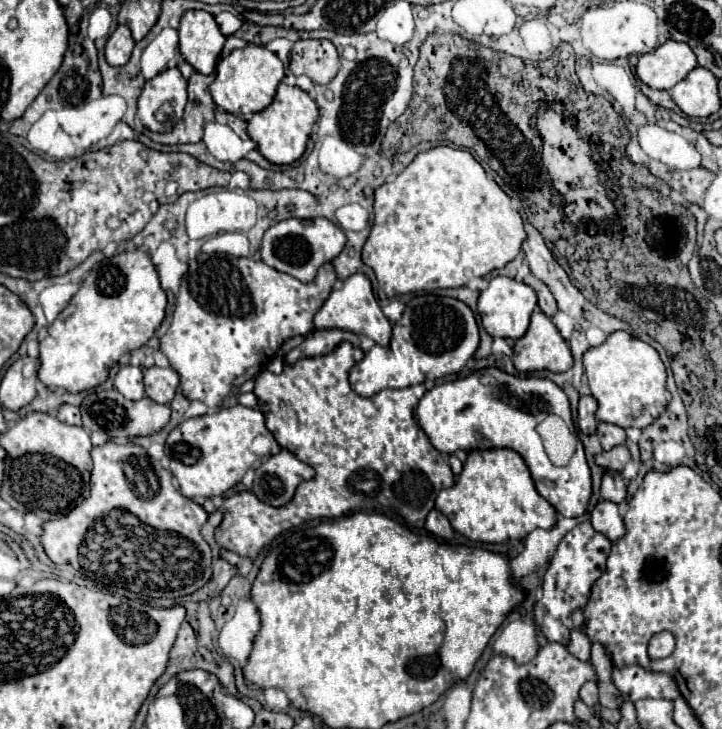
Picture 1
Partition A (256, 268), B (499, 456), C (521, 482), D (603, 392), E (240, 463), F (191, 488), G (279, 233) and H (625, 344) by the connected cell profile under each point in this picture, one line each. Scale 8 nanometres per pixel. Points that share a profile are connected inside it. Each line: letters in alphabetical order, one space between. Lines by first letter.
A
B C
D H
E F
G

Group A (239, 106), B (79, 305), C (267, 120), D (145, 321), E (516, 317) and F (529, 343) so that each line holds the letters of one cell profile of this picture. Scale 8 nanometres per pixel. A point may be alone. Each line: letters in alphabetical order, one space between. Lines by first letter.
A
B D
C
E
F

